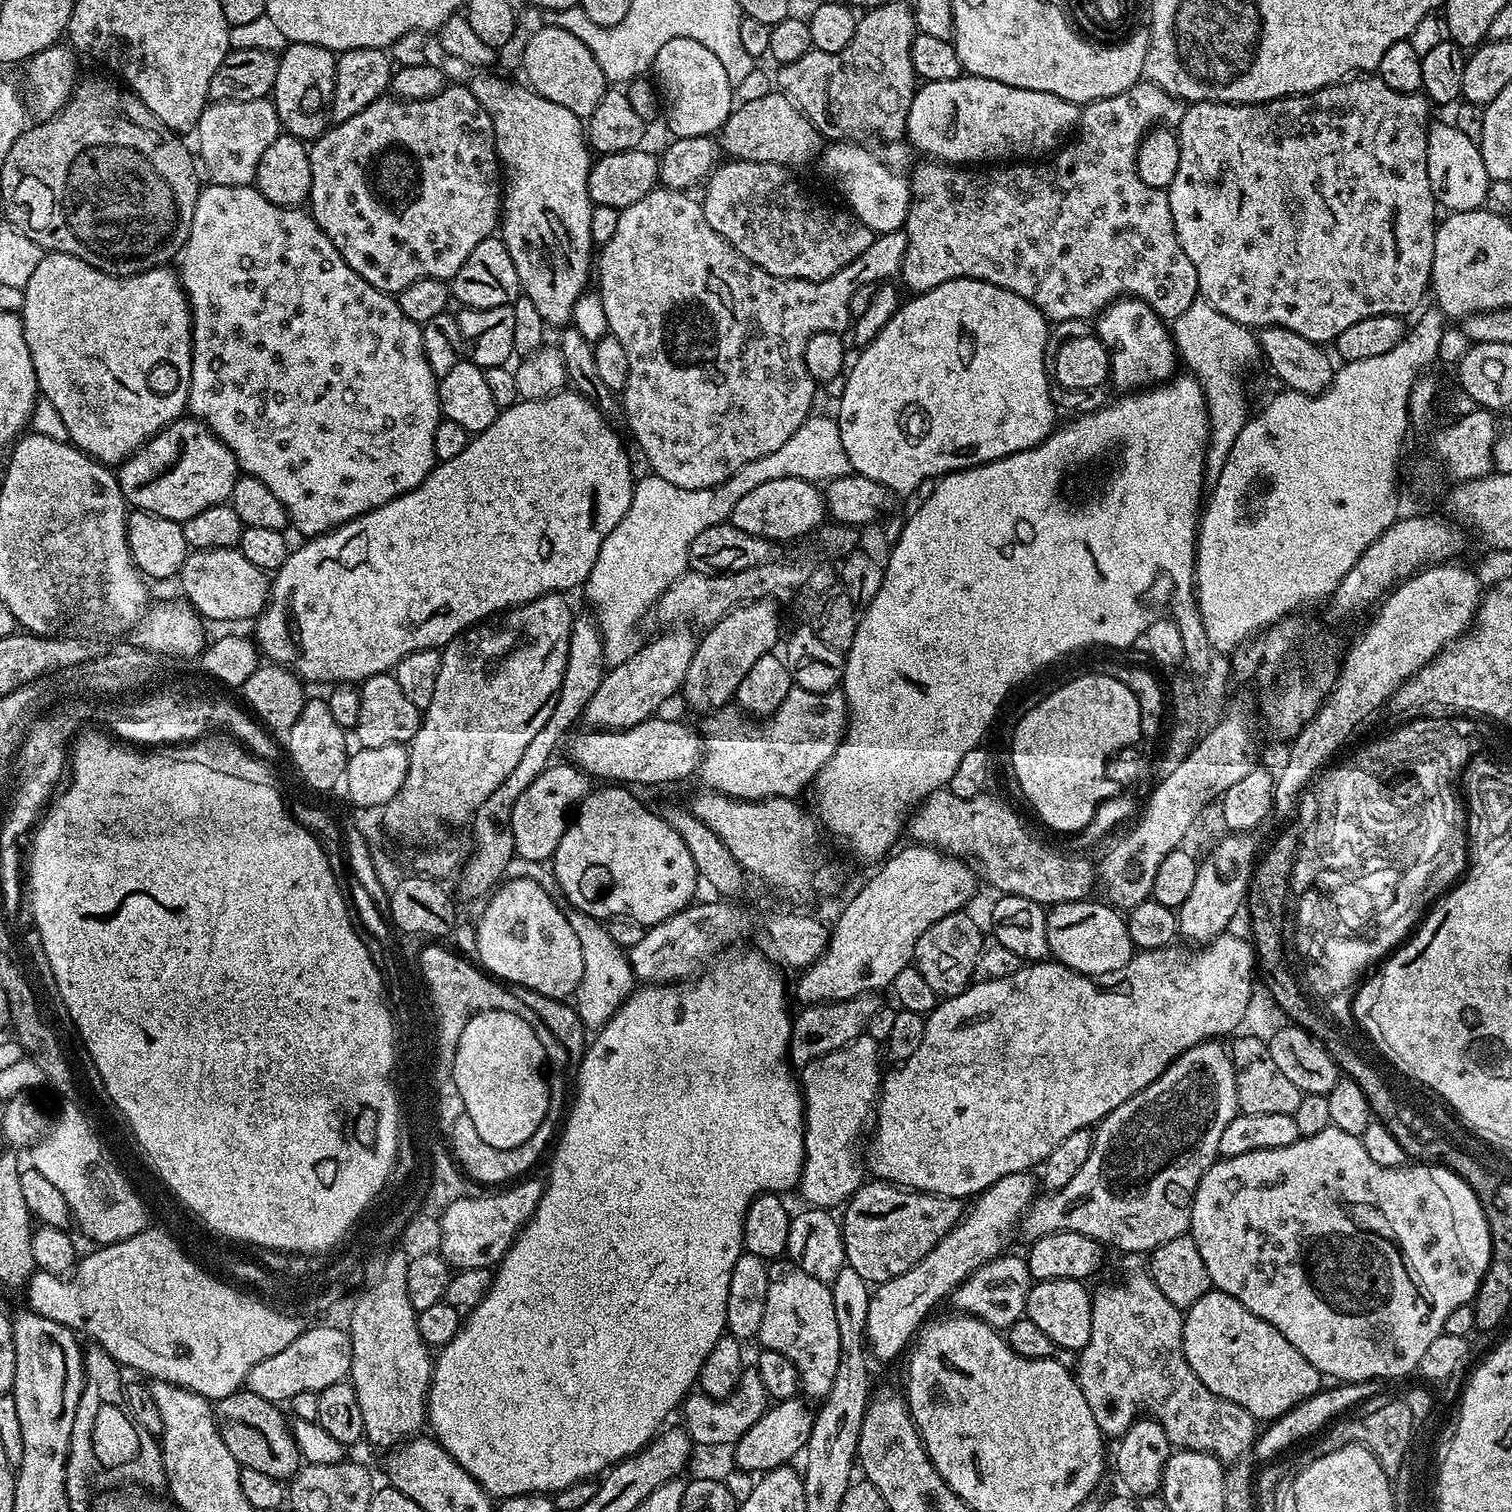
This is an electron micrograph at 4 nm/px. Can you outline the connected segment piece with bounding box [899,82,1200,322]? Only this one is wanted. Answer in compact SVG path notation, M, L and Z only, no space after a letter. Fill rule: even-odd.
M1141 82L1130 86L1130 90L1122 94L1114 94L1110 98L1102 98L1083 105L1080 108L1078 135L1069 139L1047 162L1012 162L1007 166L988 166L983 170L973 170L968 166L953 166L943 162L924 162L928 164L918 165L913 172L910 172L912 204L908 208L908 217L905 218L902 229L906 234L906 254L899 274L899 279L904 280L903 287L905 289L908 287L909 293L919 294L928 292L934 286L942 286L942 282L950 282L958 278L985 280L1026 298L1034 306L1038 306L1040 313L1050 322L1087 321L1103 312L1113 300L1121 298L1135 298L1146 302L1165 321L1175 320L1178 314L1186 310L1186 306L1190 306L1190 302L1197 300L1200 291L1198 274L1194 274L1194 262L1186 258L1186 250L1182 250L1176 237L1176 227L1174 218L1170 214L1167 191L1146 186L1146 182L1142 182L1136 169L1136 155L1145 136L1157 125L1179 126L1184 117L1184 109L1185 105L1181 101L1163 92L1156 84Z

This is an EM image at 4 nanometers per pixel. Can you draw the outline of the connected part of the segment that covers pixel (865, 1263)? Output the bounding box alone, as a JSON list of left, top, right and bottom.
[843,1178,965,1286]

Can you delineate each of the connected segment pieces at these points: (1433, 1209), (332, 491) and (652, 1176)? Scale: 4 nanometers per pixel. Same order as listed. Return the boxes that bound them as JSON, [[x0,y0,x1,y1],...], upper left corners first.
[[1190,1126,1480,1382],[179,183,442,537],[426,951,804,1498]]

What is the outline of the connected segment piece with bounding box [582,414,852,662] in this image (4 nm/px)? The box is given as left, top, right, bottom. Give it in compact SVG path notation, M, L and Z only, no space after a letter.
M809 415L807 420L794 430L794 434L778 450L766 454L762 458L754 458L754 462L746 462L726 482L713 488L702 490L682 490L682 486L674 486L674 482L666 482L666 478L655 474L647 474L635 481L632 490L630 510L610 530L606 542L602 542L602 550L598 550L598 558L594 562L594 570L590 570L587 580L582 585L582 592L588 595L592 603L596 627L604 646L604 655L609 661L619 662L631 656L638 647L636 640L636 623L644 615L651 613L656 607L660 595L668 589L675 580L689 571L688 550L692 540L702 534L710 526L725 523L732 515L732 508L742 498L742 494L750 494L750 490L762 486L762 482L774 482L774 478L802 478L813 482L827 482L834 478L842 478L852 472L850 458L846 458L846 449L842 447L842 434L835 419L830 415Z

